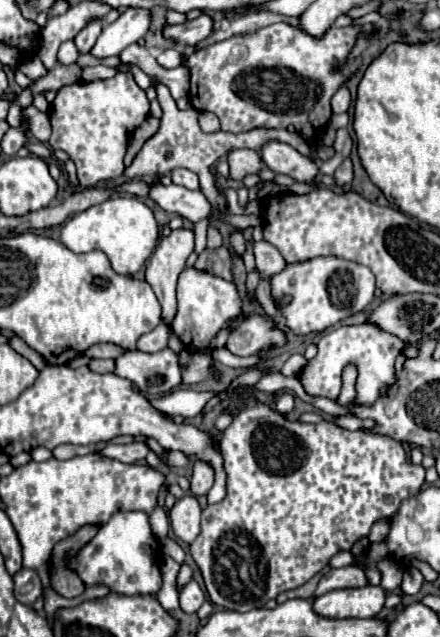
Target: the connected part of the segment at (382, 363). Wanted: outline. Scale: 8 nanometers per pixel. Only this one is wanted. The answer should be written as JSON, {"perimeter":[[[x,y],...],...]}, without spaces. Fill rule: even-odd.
{"perimeter":[[[374,323],[342,325],[322,335],[322,339],[318,341],[318,355],[312,361],[308,361],[308,365],[302,369],[298,377],[310,395],[336,399],[342,385],[342,379],[340,379],[342,369],[346,363],[354,363],[358,367],[358,381],[356,381],[358,401],[370,405],[380,397],[386,385],[394,383],[394,359],[402,349],[404,349],[404,343],[396,335],[386,333],[382,327]]]}

